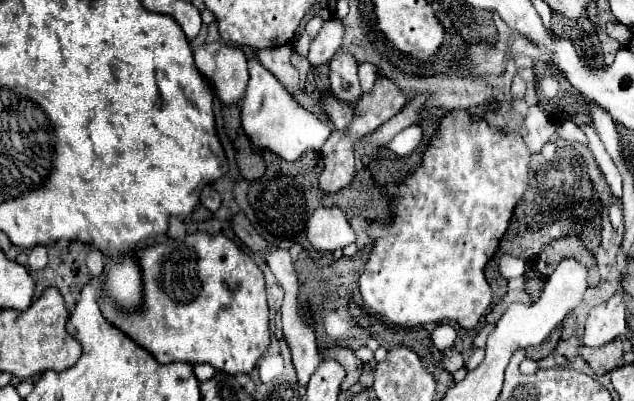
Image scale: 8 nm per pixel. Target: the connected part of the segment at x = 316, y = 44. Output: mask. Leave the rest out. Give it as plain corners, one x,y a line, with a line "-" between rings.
329,19
323,23
319,35
311,41
307,61
311,67
329,63
331,57
339,51
343,39
343,23
339,19

